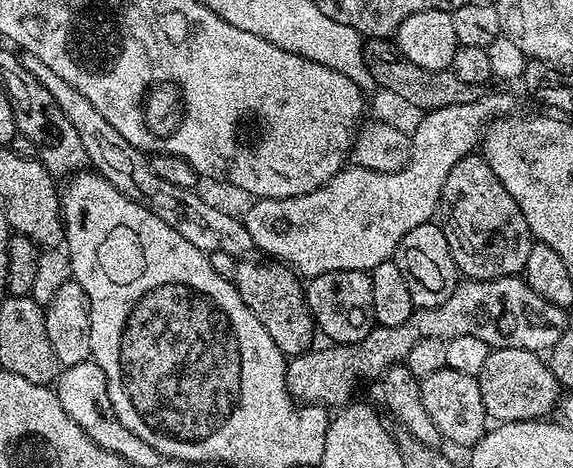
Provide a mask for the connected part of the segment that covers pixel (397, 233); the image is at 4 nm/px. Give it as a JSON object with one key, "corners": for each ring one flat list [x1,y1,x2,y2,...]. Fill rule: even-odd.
{"corners":[[492,93,489,97,480,97,477,101,464,101,461,105,452,105,445,103,440,109,430,109,423,114,424,117,416,125,416,133,411,134,412,138,412,157,408,160,408,165,402,167,393,173,383,173,382,171,374,171,373,169,361,169,359,167,345,167,339,173,335,173,330,180,325,183,321,189,310,191,306,195,298,195,297,197,265,197,263,199,253,200,252,206,245,213,242,213,242,220,246,231,250,231,250,239,253,246,257,250,261,249,261,254,267,255,269,258,275,259,288,266,289,269,296,270,301,278,311,279,318,275,326,275,326,271,358,271,359,269,371,271,374,267,378,267,378,263,389,260,395,254,398,243,402,243,402,239,408,231,414,231,414,227,418,227,422,223,432,221,435,218,436,208,441,208,442,198,444,195,444,184,446,183,446,175,450,175,450,167,454,167,454,163,458,163,458,159,469,156,473,152,472,149,481,144,482,134,485,132,486,126,493,119,499,118,501,115,508,115,513,112,512,109,516,105,516,101,508,93]]}

